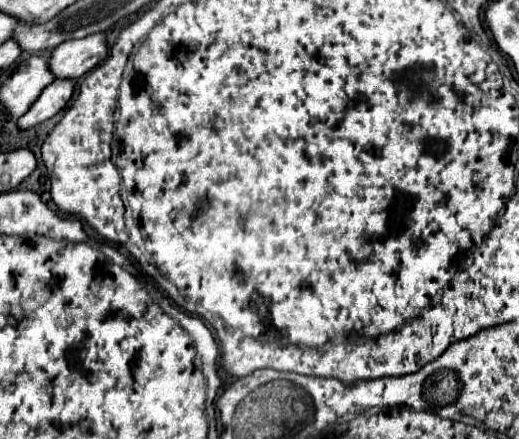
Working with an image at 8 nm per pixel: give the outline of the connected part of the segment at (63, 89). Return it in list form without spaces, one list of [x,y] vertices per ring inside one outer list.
[[[74,78],[54,80],[50,86],[44,88],[40,98],[30,106],[30,110],[22,118],[18,118],[18,126],[30,128],[30,126],[36,126],[36,124],[52,118],[54,114],[58,114],[72,98],[74,84],[76,84]]]

